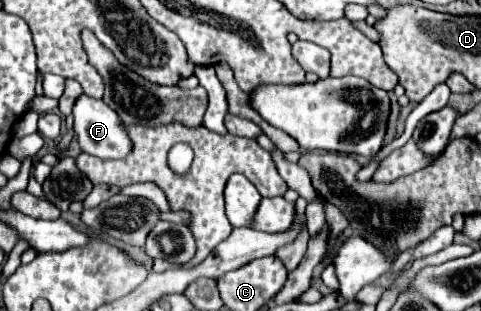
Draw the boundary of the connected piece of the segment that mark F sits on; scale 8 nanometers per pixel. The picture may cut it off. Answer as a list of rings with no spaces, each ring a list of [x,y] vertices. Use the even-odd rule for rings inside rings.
[[[84,94],[84,96],[80,96],[80,100],[76,100],[72,114],[74,114],[74,132],[76,132],[82,152],[104,158],[104,160],[108,160],[108,158],[120,160],[132,152],[132,140],[128,136],[124,122],[104,100],[92,100]]]

